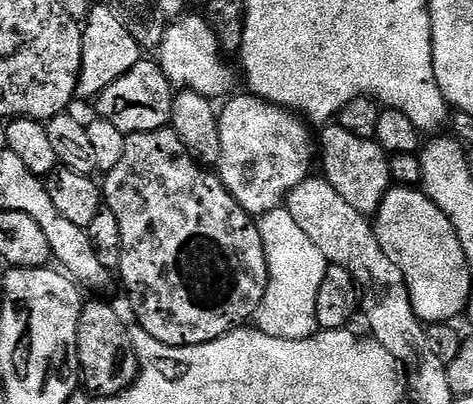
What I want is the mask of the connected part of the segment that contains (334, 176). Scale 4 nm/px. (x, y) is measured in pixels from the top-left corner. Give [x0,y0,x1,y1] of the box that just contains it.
[317,124,393,216]

